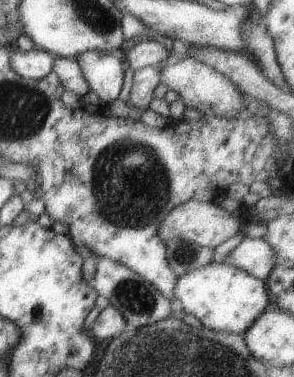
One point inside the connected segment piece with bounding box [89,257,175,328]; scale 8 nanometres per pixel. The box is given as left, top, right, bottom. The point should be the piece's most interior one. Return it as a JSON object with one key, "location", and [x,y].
{"location":[140,302]}

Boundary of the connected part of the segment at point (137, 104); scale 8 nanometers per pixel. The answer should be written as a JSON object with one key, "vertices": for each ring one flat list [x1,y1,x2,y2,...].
{"vertices":[[168,60,156,64,156,66,146,66,135,71,133,84,127,100,130,106,138,110,146,111,153,101,153,92,156,86,160,84,160,72,166,68]]}

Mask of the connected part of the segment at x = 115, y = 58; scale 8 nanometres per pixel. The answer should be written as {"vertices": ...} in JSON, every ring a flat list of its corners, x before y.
{"vertices":[[82,52,76,60,90,90,96,92,103,105,107,106,118,98,124,72,120,53]]}

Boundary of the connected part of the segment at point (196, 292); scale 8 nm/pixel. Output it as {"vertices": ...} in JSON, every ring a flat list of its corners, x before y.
{"vertices":[[219,258,198,270,179,276,174,286,174,296,178,308,193,314,205,328,226,330,242,336,270,304,266,281,248,274,246,270,226,264]]}

